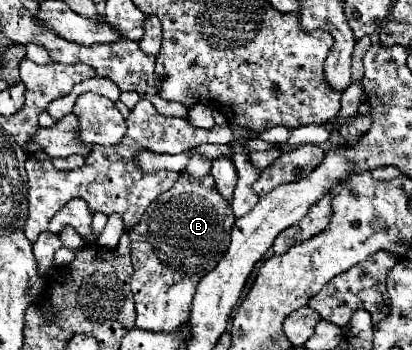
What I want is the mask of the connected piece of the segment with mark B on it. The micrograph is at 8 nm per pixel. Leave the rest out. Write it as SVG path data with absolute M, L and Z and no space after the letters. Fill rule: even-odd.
M181 175L169 191L147 207L143 219L129 233L135 269L131 279L137 309L135 327L171 333L189 319L195 287L225 255L233 223L235 215L229 209L229 203L217 193L211 175L205 179Z

